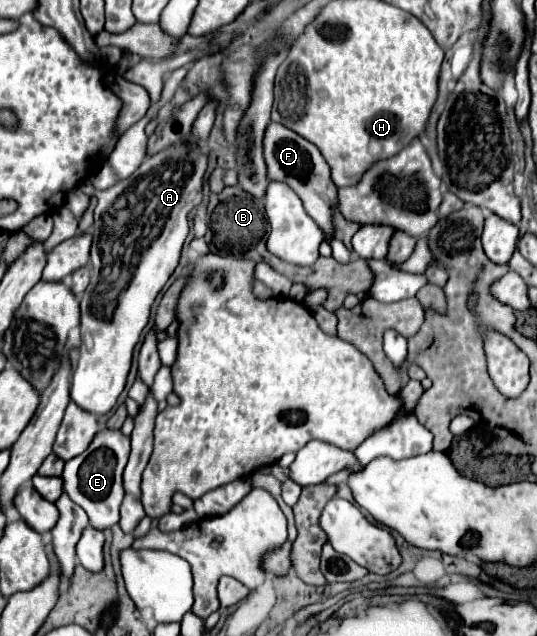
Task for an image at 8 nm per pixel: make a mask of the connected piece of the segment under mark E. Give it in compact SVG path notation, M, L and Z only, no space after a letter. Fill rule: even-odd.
M104 427L98 431L98 437L88 445L84 453L66 461L64 465L64 491L70 495L74 503L78 503L90 517L92 527L108 529L118 523L118 509L124 497L122 487L122 471L126 467L126 459L130 455L130 439L120 429Z

